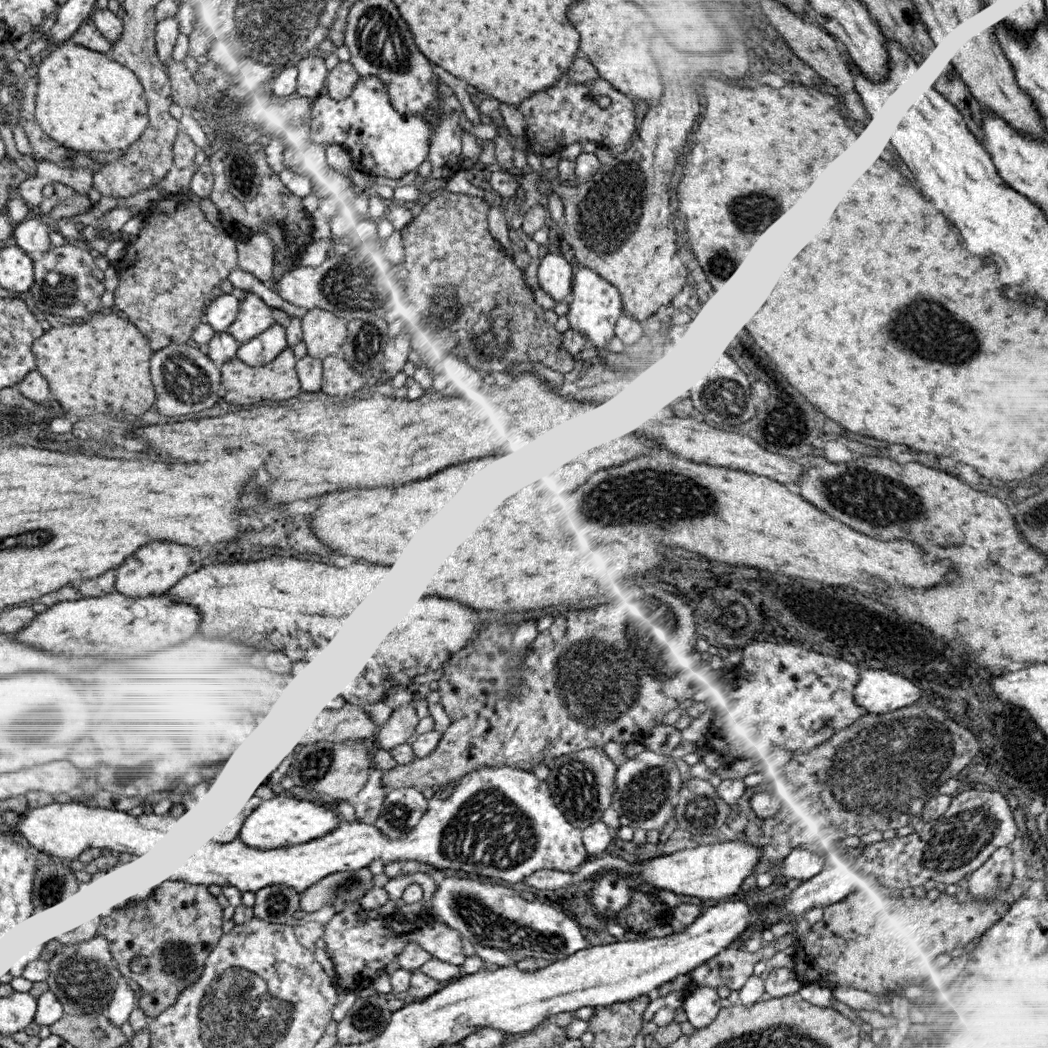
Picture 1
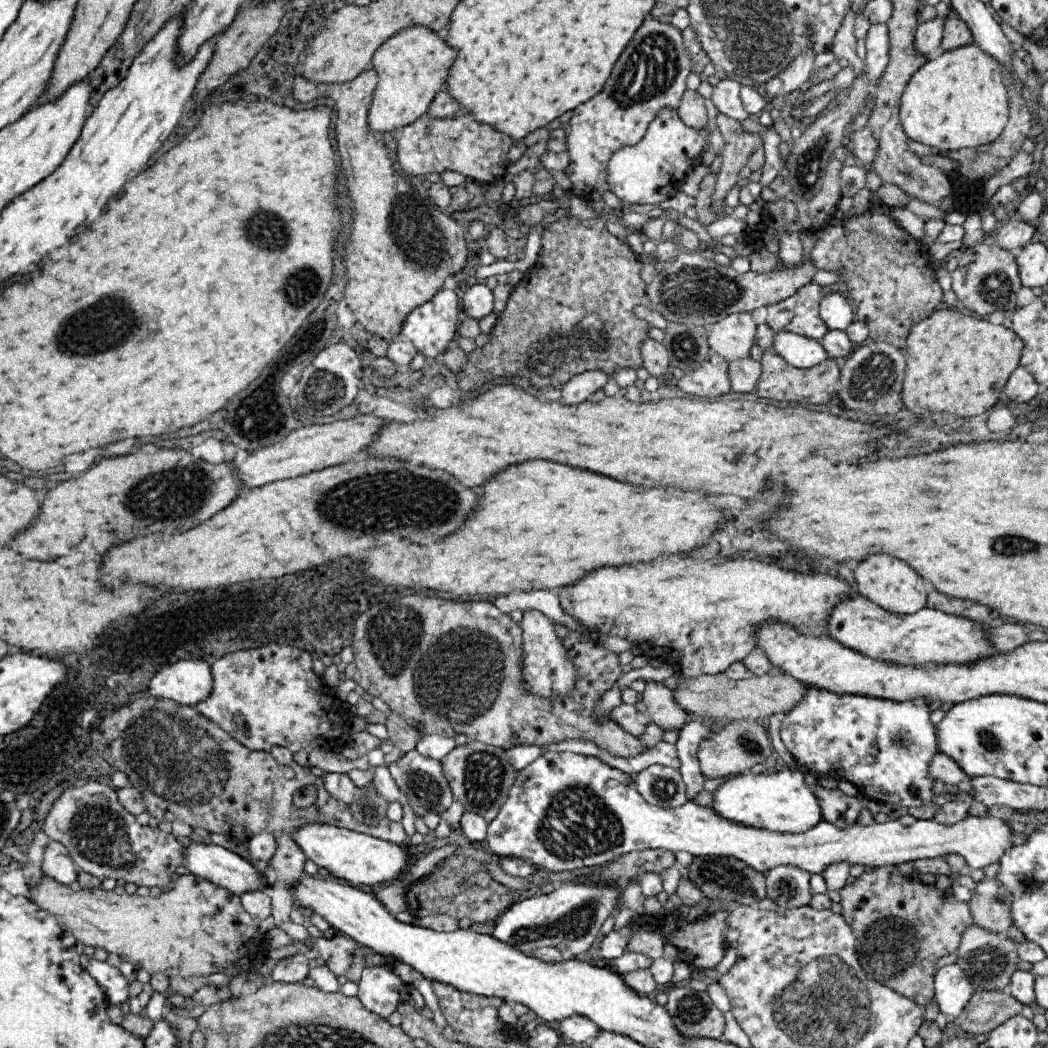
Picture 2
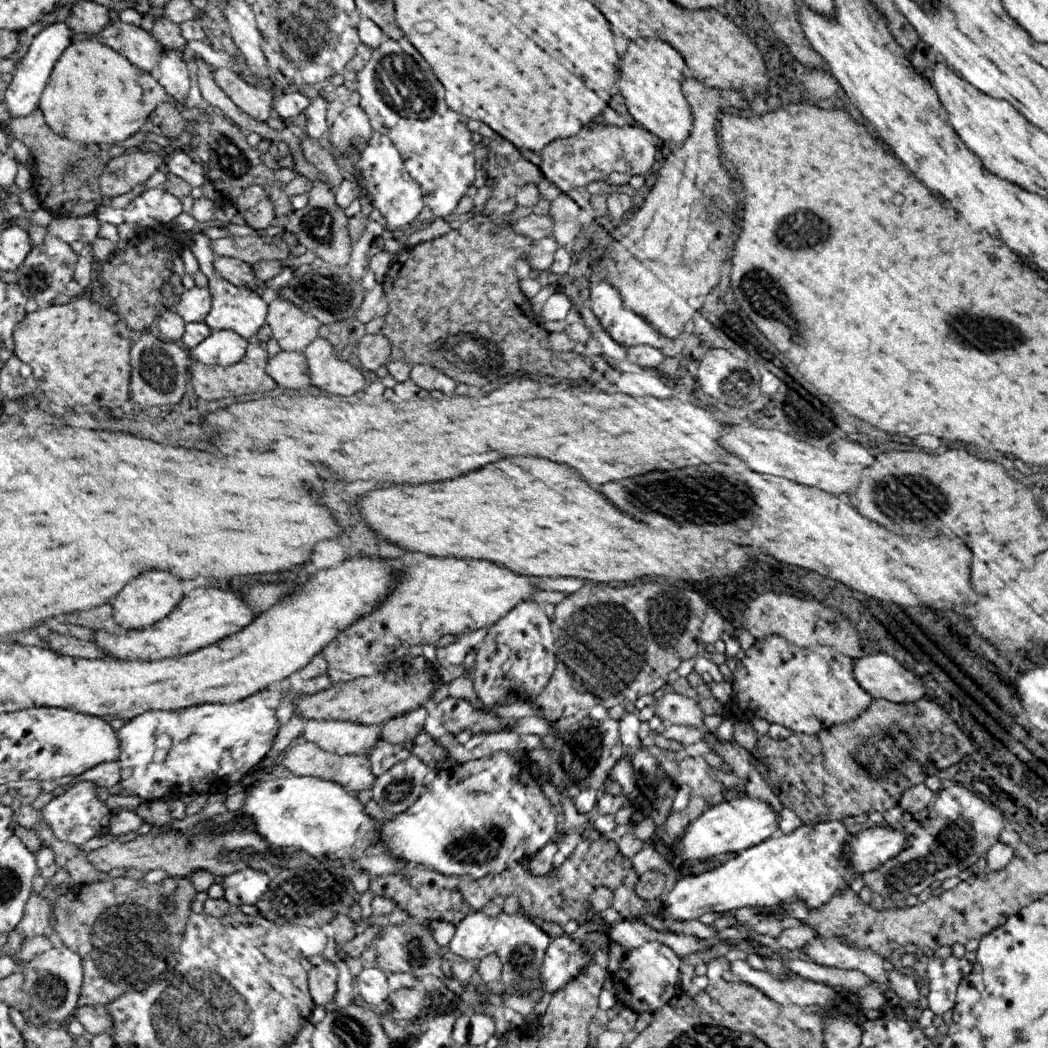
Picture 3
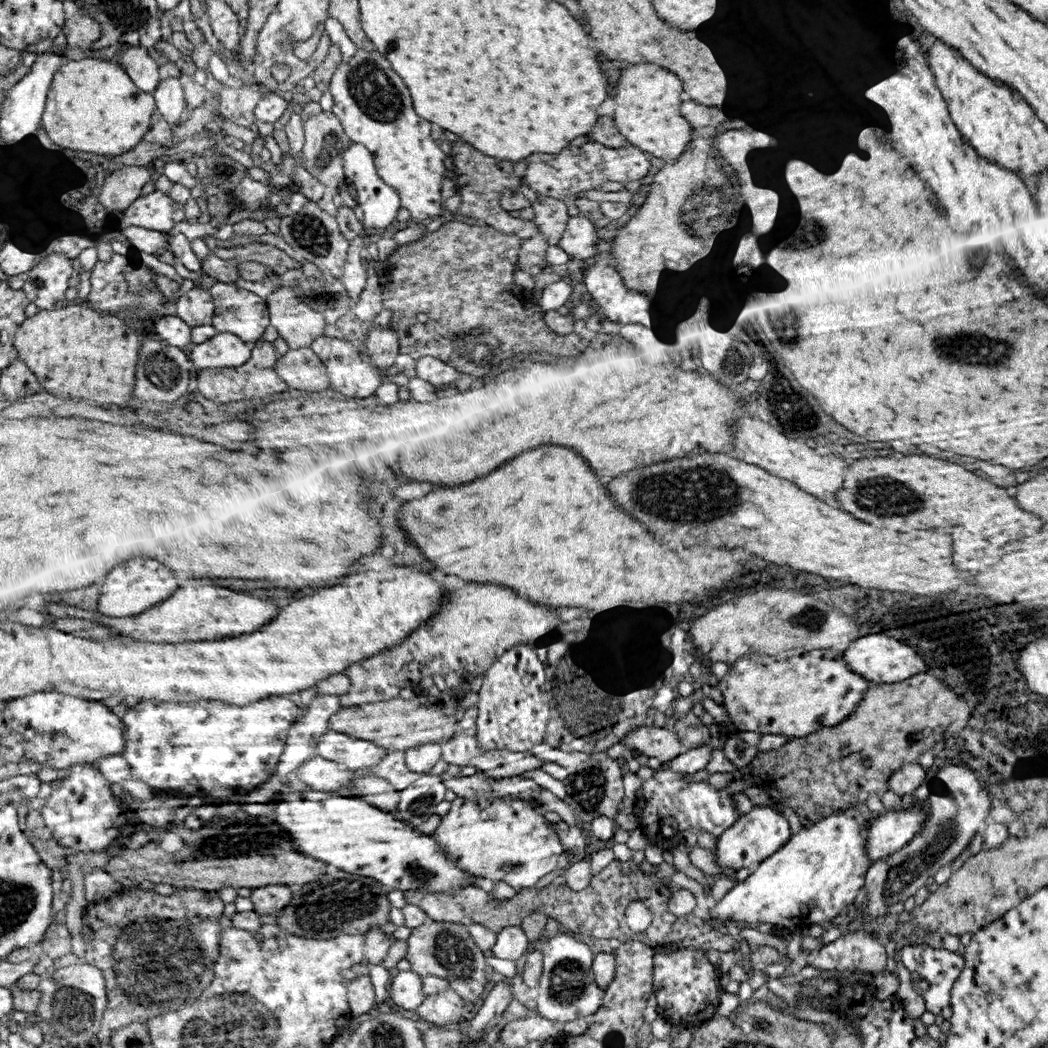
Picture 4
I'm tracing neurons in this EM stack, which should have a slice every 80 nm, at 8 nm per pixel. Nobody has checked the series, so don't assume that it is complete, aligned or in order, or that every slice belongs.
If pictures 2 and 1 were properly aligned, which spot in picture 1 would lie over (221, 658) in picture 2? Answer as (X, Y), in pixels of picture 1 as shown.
(846, 662)

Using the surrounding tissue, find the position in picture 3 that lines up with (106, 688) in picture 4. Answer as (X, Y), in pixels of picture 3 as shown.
(113, 703)

